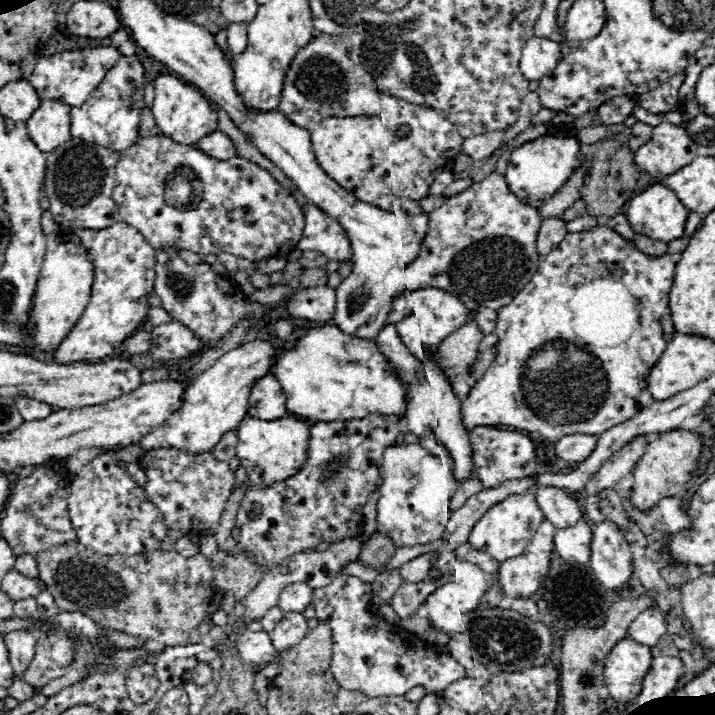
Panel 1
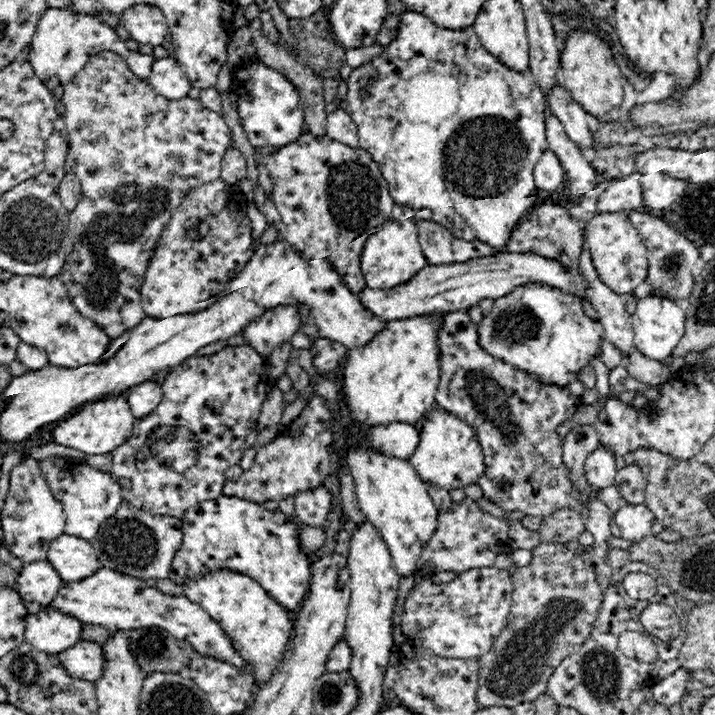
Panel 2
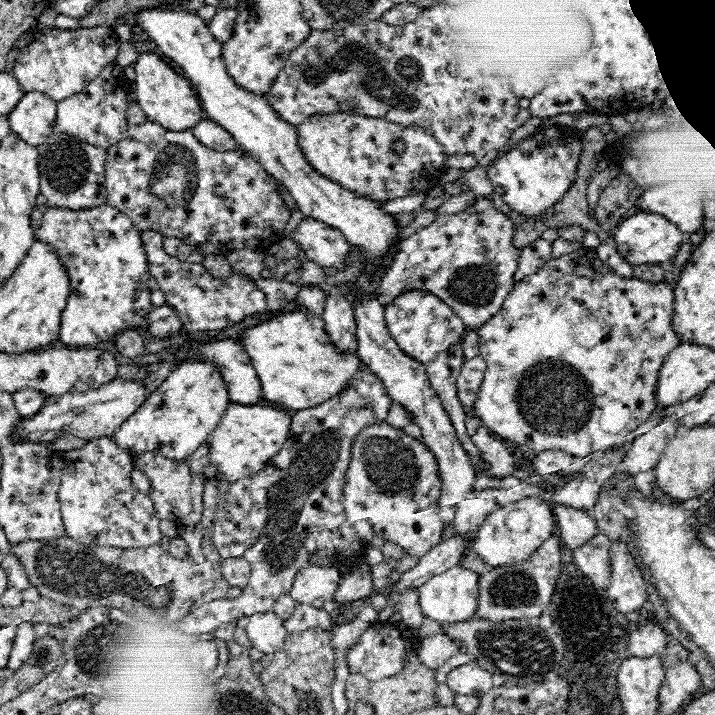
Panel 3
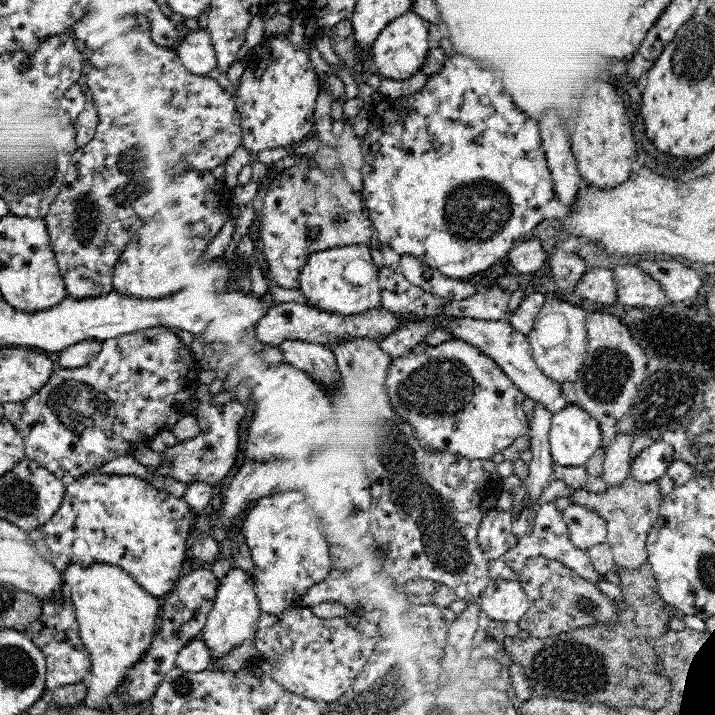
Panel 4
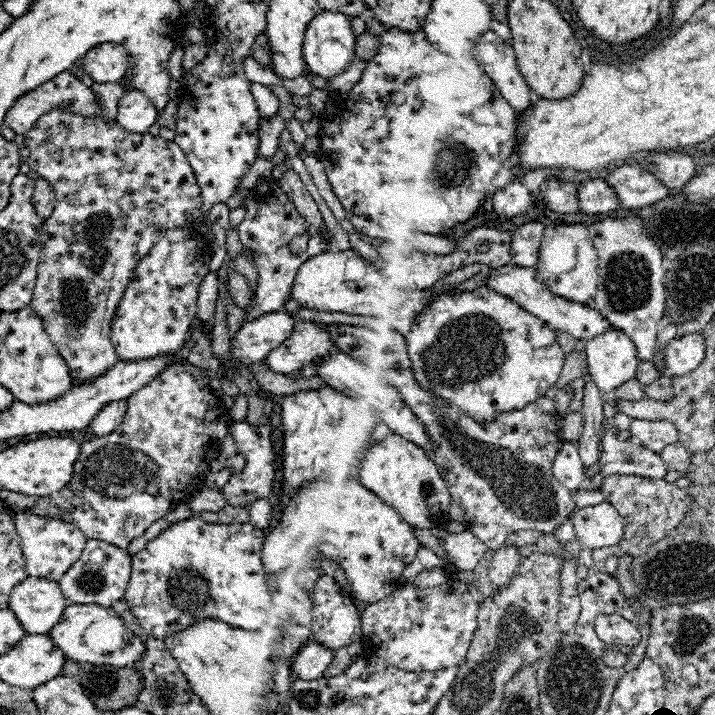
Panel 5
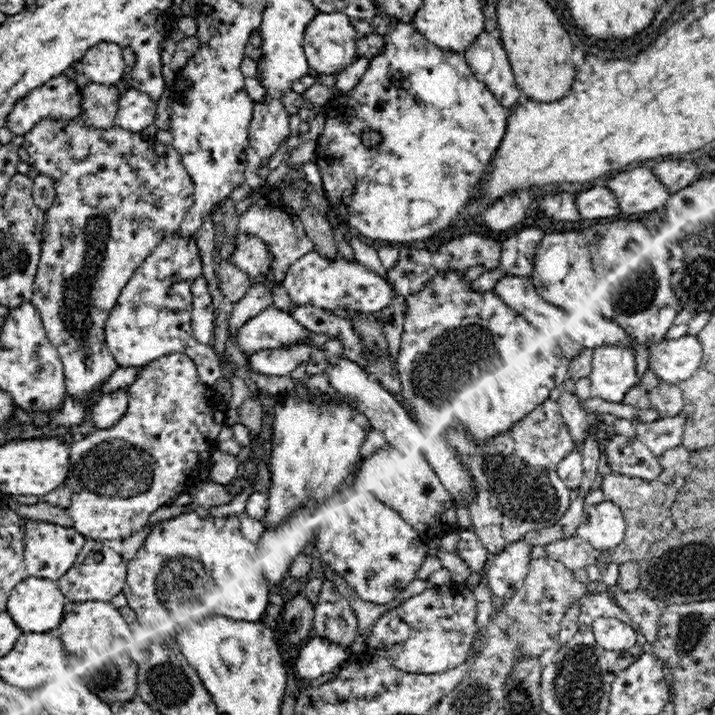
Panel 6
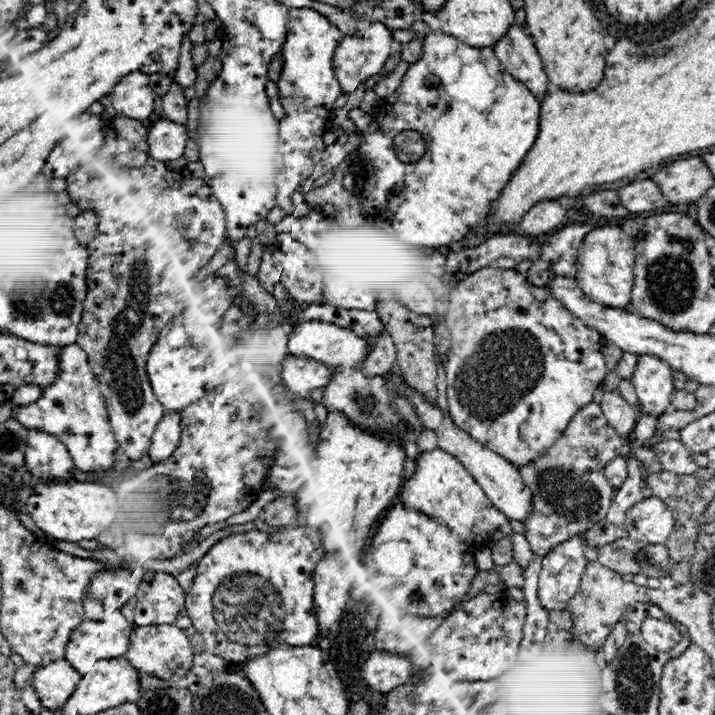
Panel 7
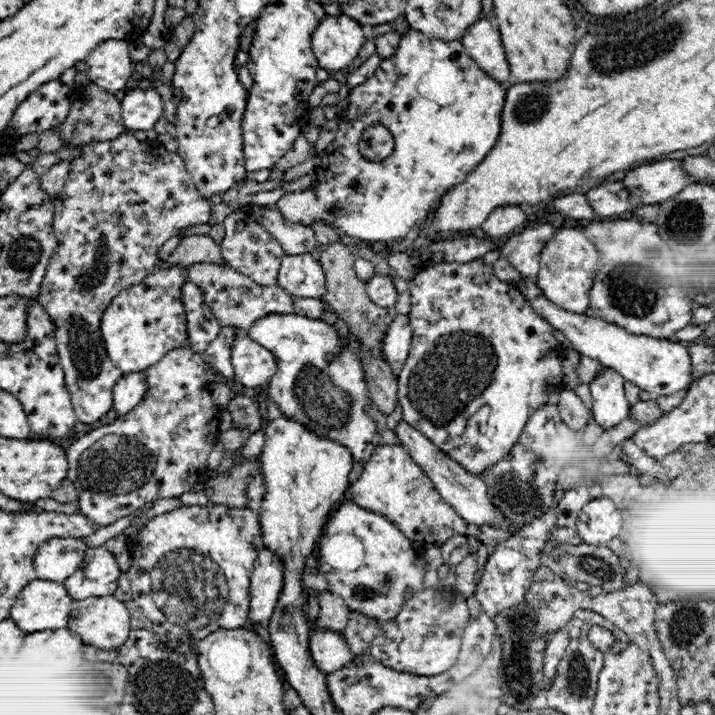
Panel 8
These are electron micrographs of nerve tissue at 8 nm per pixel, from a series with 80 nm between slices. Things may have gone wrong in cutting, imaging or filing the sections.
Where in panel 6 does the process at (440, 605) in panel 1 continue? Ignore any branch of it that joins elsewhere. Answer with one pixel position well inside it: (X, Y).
(614, 370)

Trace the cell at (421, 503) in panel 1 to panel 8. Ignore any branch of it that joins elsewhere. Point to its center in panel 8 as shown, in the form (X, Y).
(477, 341)

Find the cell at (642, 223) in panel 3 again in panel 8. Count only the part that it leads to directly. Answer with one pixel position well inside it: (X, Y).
(338, 41)

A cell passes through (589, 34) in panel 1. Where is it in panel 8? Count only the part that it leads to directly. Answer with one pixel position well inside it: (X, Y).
(110, 67)

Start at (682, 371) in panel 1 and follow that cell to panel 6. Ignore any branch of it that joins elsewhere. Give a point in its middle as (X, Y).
(451, 18)

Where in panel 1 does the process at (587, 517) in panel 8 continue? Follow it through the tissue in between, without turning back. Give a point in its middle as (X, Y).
(256, 649)

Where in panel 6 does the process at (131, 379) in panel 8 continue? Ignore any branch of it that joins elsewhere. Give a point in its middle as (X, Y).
(110, 408)

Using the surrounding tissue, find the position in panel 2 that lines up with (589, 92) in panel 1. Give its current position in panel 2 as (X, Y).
(217, 40)

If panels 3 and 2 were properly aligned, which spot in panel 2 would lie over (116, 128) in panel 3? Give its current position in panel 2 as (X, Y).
(108, 486)

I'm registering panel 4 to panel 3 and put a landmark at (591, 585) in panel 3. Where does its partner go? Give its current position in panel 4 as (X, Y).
(648, 306)

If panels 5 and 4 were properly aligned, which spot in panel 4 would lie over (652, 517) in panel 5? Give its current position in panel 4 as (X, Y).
(558, 608)

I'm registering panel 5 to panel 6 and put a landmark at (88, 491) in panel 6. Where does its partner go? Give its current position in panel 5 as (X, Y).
(90, 493)

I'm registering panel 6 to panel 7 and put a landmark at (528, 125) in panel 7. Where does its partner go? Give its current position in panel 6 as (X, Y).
(491, 126)

